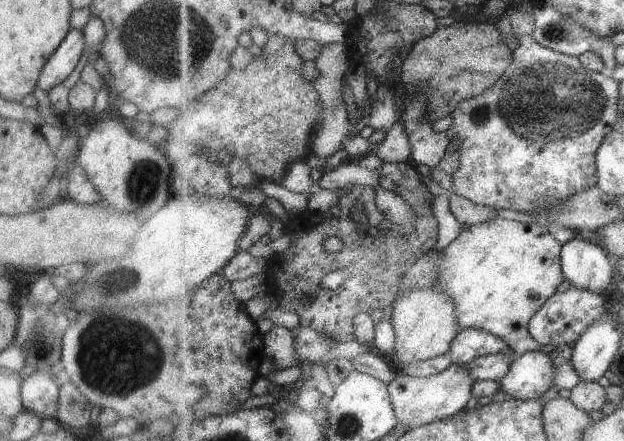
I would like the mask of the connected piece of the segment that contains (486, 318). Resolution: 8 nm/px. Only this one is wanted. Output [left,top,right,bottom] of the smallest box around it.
[440,216,568,357]

